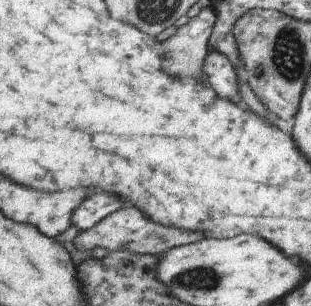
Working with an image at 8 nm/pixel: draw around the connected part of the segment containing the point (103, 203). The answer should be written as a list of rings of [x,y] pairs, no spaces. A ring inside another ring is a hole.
[[[89,192],[83,202],[71,214],[71,226],[83,231],[95,226],[99,220],[109,216],[112,212],[121,209],[123,200],[109,192]]]

